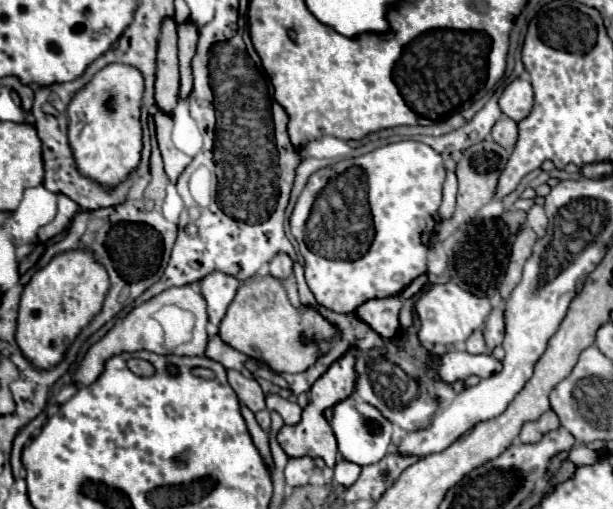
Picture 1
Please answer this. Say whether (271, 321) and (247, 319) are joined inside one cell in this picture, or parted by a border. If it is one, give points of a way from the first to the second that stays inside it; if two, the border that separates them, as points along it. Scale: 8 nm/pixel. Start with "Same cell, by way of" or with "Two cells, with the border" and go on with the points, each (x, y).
Same cell, by way of (259, 323)

